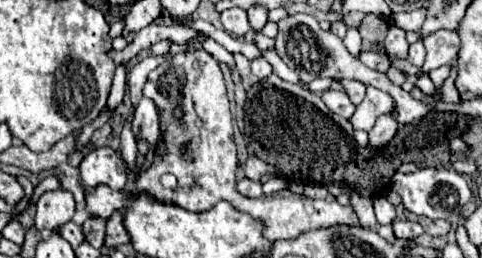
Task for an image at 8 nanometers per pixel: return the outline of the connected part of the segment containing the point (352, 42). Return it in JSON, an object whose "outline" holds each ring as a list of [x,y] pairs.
{"outline":[[[355,25],[347,27],[347,35],[345,35],[343,41],[345,41],[345,47],[349,49],[349,53],[353,53],[357,57],[359,51],[361,51],[361,35],[359,35],[359,31],[357,31]]]}

